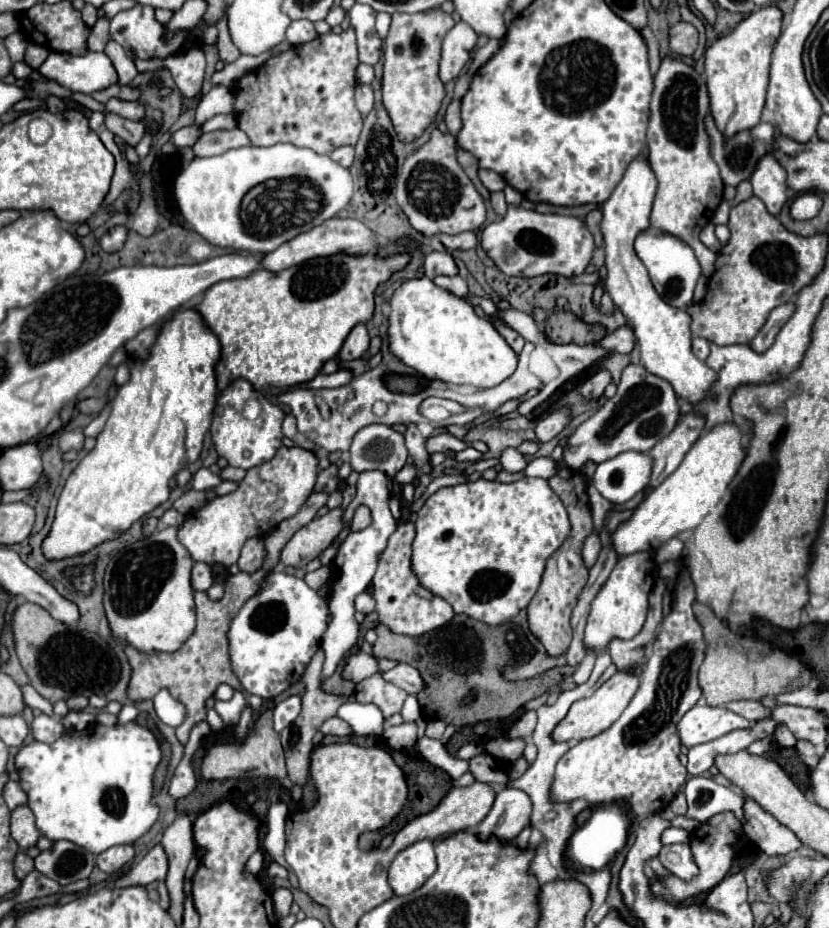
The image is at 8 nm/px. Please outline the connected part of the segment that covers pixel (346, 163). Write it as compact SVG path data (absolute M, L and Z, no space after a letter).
M337 147L335 151L331 151L329 153L329 157L333 159L333 161L337 161L341 167L345 167L345 169L349 169L351 165L353 165L353 147Z

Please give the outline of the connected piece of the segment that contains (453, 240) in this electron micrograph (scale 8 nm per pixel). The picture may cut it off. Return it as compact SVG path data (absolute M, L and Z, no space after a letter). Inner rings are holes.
M465 231L465 233L457 233L457 235L445 235L445 233L441 233L439 235L439 241L449 251L453 251L453 249L473 249L479 243L477 241L477 235L473 231Z

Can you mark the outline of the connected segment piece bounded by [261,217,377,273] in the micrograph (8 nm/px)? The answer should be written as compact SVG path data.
M331 217L331 219L327 219L327 223L321 223L319 227L313 227L311 231L297 235L295 239L291 239L291 243L283 243L283 247L277 247L275 251L263 255L261 267L267 271L273 271L273 273L279 273L279 271L285 271L285 269L289 269L297 263L303 263L307 259L313 259L313 257L335 255L335 251L351 251L351 255L363 255L363 253L371 253L375 249L377 249L377 245L375 245L373 233L361 221Z

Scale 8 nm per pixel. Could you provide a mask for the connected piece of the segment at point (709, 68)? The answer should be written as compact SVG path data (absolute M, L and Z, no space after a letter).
M765 5L759 11L747 15L731 33L719 37L705 51L707 89L709 99L713 99L711 111L719 131L725 137L731 137L743 129L751 129L761 121L769 81L769 59L773 45L781 35L781 25L783 11L777 5Z

